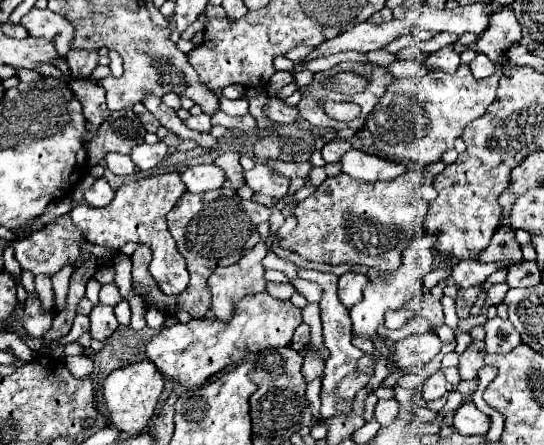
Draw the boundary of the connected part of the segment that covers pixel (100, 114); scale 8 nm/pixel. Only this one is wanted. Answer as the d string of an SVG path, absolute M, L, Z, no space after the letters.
M72 78L70 88L72 88L74 96L80 100L84 118L90 124L100 126L110 116L110 110L106 106L104 88L96 80L76 80L76 78Z

